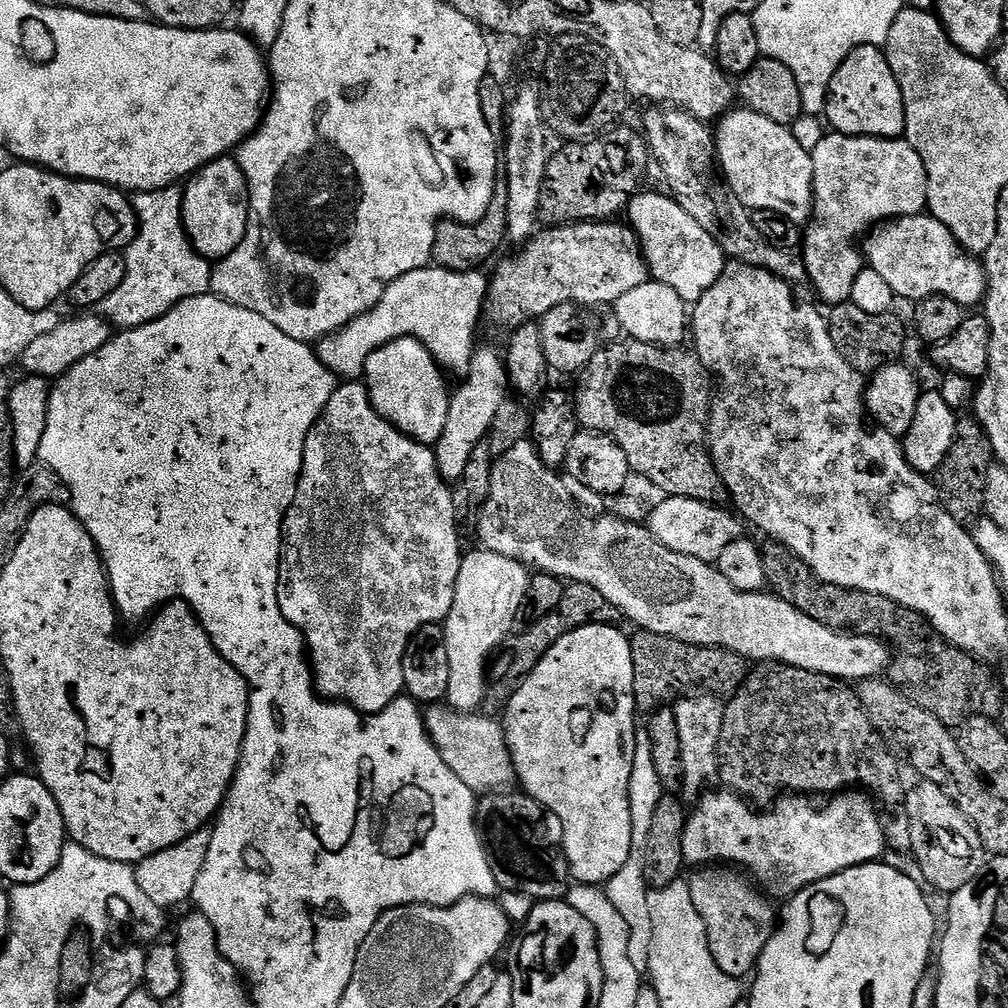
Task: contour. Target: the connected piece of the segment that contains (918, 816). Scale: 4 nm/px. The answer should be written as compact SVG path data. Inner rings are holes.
M937 784L920 785L903 801L912 843L911 855L916 855L920 872L940 892L951 894L962 890L971 880L985 871L986 853L978 830L958 810L958 806ZM985 859L985 860L984 860Z

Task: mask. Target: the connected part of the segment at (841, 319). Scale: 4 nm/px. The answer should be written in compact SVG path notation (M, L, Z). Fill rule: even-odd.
M852 303L837 304L827 313L830 338L846 358L846 362L855 372L871 374L882 371L886 366L897 363L904 352L904 324L896 314L866 314L866 310L858 310Z

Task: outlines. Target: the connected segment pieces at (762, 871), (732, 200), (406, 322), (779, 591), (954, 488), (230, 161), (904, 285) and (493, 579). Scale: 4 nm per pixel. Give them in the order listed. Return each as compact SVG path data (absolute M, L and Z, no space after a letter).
M845 790L833 795L829 799L832 801L822 805L821 808L815 808L808 801L811 799L807 795L785 794L771 805L770 810L753 810L749 801L737 796L734 792L712 791L705 791L695 801L696 809L693 812L691 809L684 821L682 854L685 865L739 866L769 897L797 896L803 888L809 888L811 884L816 884L819 880L825 880L851 868L859 868L862 864L879 861L883 857L880 855L883 854L884 848L886 849L885 821L883 819L880 821L873 797L863 791Z
M652 106L649 109L644 116L642 135L648 142L655 167L656 164L660 167L668 183L667 191L676 199L678 206L682 206L682 210L686 210L686 214L690 214L690 218L694 218L694 222L698 222L698 226L702 226L702 230L718 242L729 261L770 270L770 274L793 286L807 285L803 255L799 251L783 252L770 246L770 242L762 238L758 226L754 226L750 209L724 183L718 171L713 129L705 121L696 120L690 113L681 112L675 106Z
M429 266L398 278L366 314L354 318L345 328L332 332L318 344L320 361L338 378L356 382L364 375L366 358L382 346L403 336L413 336L440 365L456 378L468 374L477 347L476 327L482 324L484 299L488 296L489 277L483 271L451 272Z
M768 542L765 545L762 548L762 555L767 587L790 606L814 618L814 622L822 622L822 626L857 636L873 636L889 645L894 655L888 666L887 679L900 689L904 697L914 702L914 706L934 714L938 722L953 730L967 724L975 716L981 716L987 720L999 717L999 712L1004 708L1004 700L1000 697L1000 684L985 661L977 660L975 656L971 656L969 652L963 652L961 648L955 648L948 640L939 636L923 616L903 608L898 602L890 598L872 596L868 592L855 592L849 588L822 582L810 570L810 566L806 566L806 562L799 560L786 546L775 542Z
M972 418L961 419L956 426L956 440L950 446L950 454L934 476L936 495L940 498L940 504L960 524L975 525L983 513L986 474L992 469L993 463L992 447L988 445L988 439L980 425Z
M231 155L220 156L195 173L188 186L189 188L186 188L186 227L189 241L198 255L205 260L209 262L224 260L234 250L238 250L244 237L244 225L250 218L250 190L246 182L246 174L242 174L242 166Z
M931 214L901 216L869 231L862 240L862 256L901 301L919 302L931 296L945 296L961 306L979 305L988 290L984 265L968 252Z
M487 550L479 551L472 552L469 556L467 553L461 559L458 582L454 590L454 602L450 606L450 614L442 622L446 638L446 658L450 658L450 682L446 704L456 712L465 714L475 713L483 705L490 657L513 631L512 623L515 622L516 616L518 620L521 615L530 579L529 569L517 560L511 560L502 554L494 554Z

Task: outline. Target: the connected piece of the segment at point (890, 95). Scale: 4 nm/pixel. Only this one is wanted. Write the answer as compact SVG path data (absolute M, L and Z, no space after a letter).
M866 46L855 48L838 66L828 87L824 107L826 120L832 123L831 131L842 136L873 136L883 140L903 137L906 126L906 110L902 102L902 90L890 62L880 48Z

